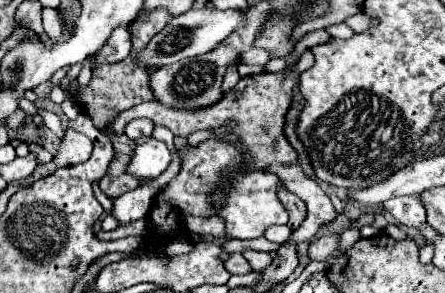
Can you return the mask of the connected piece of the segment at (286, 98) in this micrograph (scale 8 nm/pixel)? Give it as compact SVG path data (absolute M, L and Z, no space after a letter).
M266 72L260 76L248 76L242 78L242 82L236 84L236 88L232 92L228 92L226 96L222 96L216 104L206 106L204 110L196 110L196 112L186 112L186 110L174 110L174 108L166 108L160 102L146 102L146 104L138 104L122 114L118 114L116 118L112 118L106 128L102 130L108 138L112 136L120 136L124 134L124 128L130 120L134 118L150 118L154 124L162 124L166 126L174 136L190 136L196 130L206 130L206 128L218 128L220 124L234 120L238 122L238 126L230 132L220 136L222 140L232 142L234 138L238 138L242 144L246 144L246 150L250 150L250 154L254 156L254 162L250 164L244 156L242 156L242 164L250 170L266 170L270 162L280 162L280 164L292 164L296 162L296 152L290 148L290 144L286 142L284 134L282 134L282 124L284 124L284 114L290 106L290 98L292 98L292 86L298 82L296 74L286 76L284 72Z

